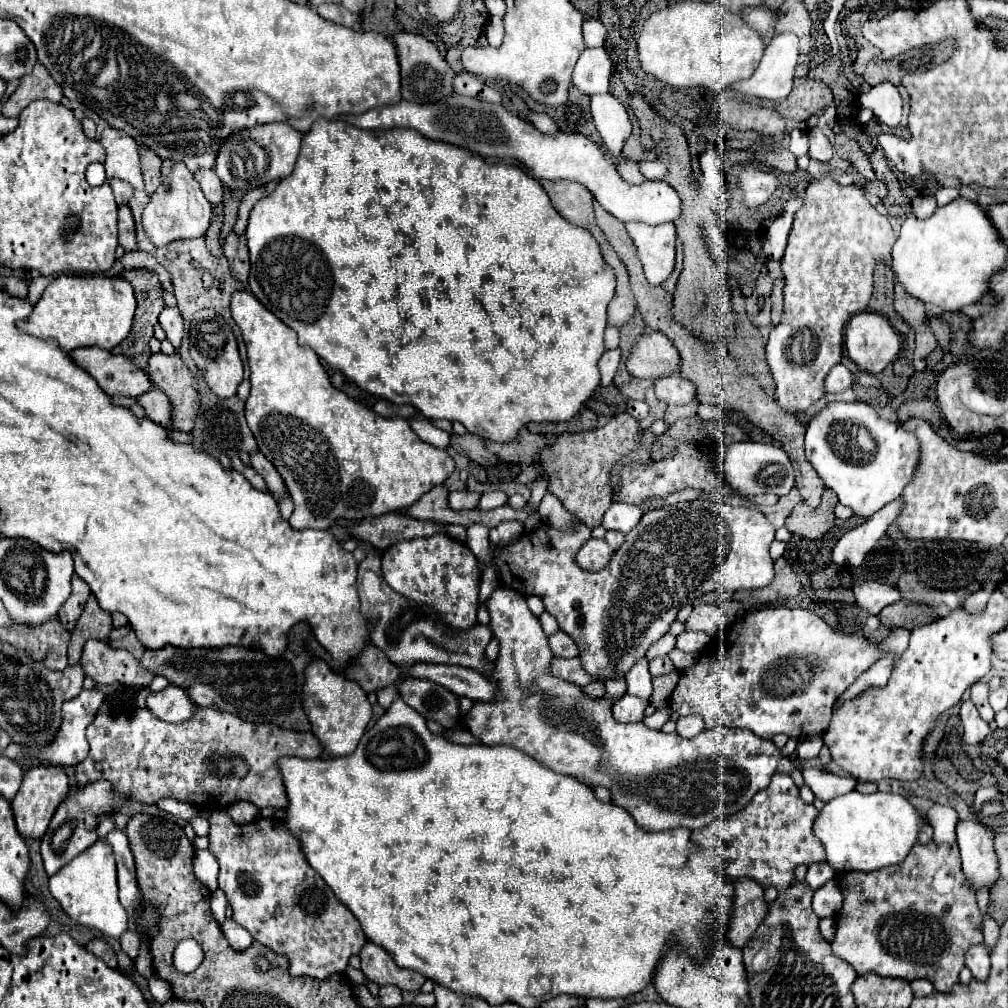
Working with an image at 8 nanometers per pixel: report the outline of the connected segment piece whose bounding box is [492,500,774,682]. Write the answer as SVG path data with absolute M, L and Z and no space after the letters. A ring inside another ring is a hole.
M690 500L646 512L638 526L626 534L626 540L614 552L612 562L600 572L586 572L574 562L576 550L588 538L590 528L584 524L576 526L574 532L560 532L542 526L536 532L524 534L516 544L500 550L492 546L492 552L496 554L496 568L502 586L520 594L540 596L546 612L558 620L560 630L574 638L584 670L600 682L624 678L630 668L644 658L648 648L668 632L682 606L688 606L696 598L715 590L734 593L736 590L764 588L774 578L774 566L768 554L768 546L774 540L774 526L758 508L736 508L712 500Z

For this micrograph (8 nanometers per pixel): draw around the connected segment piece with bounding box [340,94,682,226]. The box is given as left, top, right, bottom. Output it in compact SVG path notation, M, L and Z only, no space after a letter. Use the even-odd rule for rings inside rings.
M454 96L440 104L418 106L414 102L398 102L394 106L372 108L360 116L340 116L340 120L350 122L358 128L372 130L388 130L388 128L412 128L430 140L450 142L462 148L468 148L482 158L492 158L494 154L504 158L520 160L534 178L546 180L576 180L584 184L600 206L616 216L620 222L642 222L650 226L658 226L664 222L674 222L682 214L682 202L678 192L668 186L664 180L648 180L640 186L630 186L620 178L610 160L602 156L602 148L596 146L584 134L568 134L560 132L558 136L544 136L518 116L510 114L502 104L486 104L466 96Z

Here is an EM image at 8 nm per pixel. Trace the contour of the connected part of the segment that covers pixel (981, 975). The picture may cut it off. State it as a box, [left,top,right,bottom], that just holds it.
[966,944,990,982]

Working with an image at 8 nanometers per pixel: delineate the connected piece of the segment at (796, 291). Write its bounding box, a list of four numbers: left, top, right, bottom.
[766,176,896,418]

